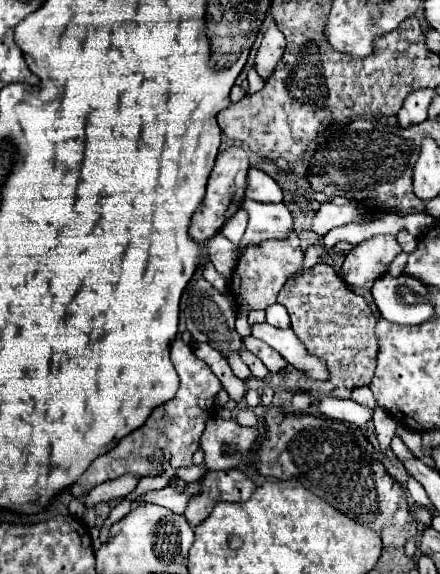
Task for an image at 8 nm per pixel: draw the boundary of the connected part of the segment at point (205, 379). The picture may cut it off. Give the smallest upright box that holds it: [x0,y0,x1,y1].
[71,337,221,497]

